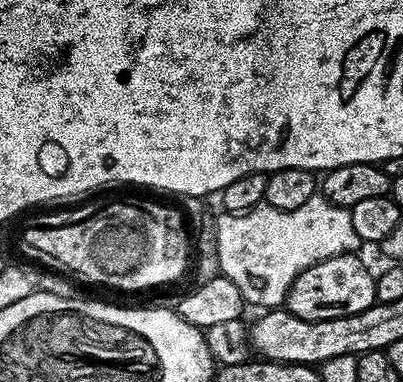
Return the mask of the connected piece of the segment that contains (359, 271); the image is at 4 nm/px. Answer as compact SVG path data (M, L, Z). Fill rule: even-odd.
M345 253L342 255L332 255L326 261L318 261L314 265L310 265L310 269L306 269L302 273L298 273L298 277L294 277L294 281L288 290L286 300L286 310L294 317L302 317L302 321L330 321L334 317L350 317L354 313L362 313L362 309L370 309L372 304L376 302L376 275L373 272L368 272L368 267L359 259L359 254Z

